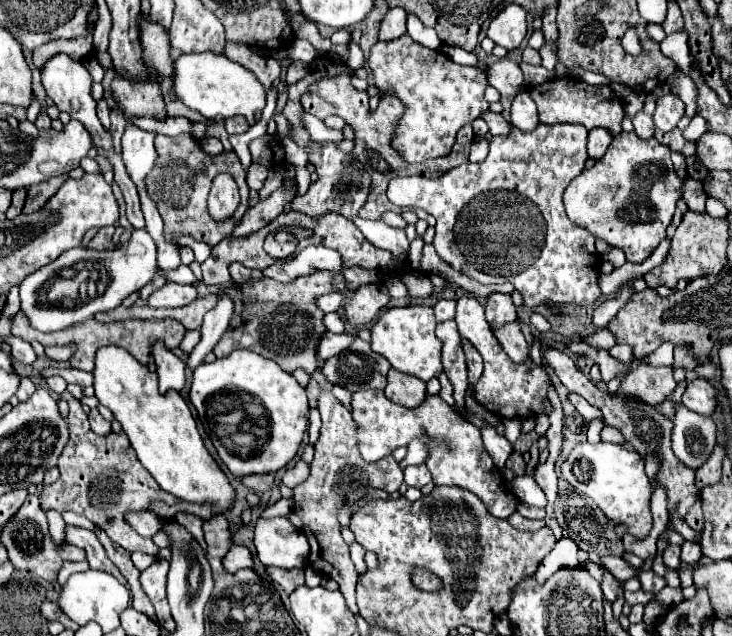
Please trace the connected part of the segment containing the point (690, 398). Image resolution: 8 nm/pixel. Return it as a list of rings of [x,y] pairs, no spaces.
[[[696,378],[688,382],[686,392],[682,394],[682,404],[694,412],[710,416],[716,410],[716,388],[708,380]]]

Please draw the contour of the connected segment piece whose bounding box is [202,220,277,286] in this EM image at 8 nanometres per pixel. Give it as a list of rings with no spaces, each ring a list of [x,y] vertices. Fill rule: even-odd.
[[[274,220],[268,226],[254,232],[252,236],[240,238],[224,238],[216,248],[212,248],[212,254],[206,262],[202,262],[202,274],[206,286],[226,286],[230,284],[228,266],[232,262],[240,262],[246,268],[258,268],[264,270],[266,266],[274,264],[276,260],[270,258],[264,250],[264,240],[272,229],[276,229]]]

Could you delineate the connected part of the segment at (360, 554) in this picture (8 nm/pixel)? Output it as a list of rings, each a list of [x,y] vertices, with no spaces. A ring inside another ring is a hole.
[[[356,540],[350,544],[350,558],[352,558],[352,562],[354,562],[354,566],[356,566],[356,570],[358,570],[360,574],[366,572],[366,564],[364,564],[364,546],[358,544]]]

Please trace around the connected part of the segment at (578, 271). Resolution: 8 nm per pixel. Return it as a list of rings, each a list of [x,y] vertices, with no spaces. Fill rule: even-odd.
[[[538,124],[536,130],[524,134],[518,128],[514,128],[514,132],[510,136],[494,136],[490,140],[490,154],[484,162],[480,164],[460,164],[452,170],[448,170],[446,174],[442,174],[436,180],[428,180],[422,176],[408,176],[408,178],[392,178],[390,186],[388,186],[388,200],[396,206],[404,206],[404,208],[424,208],[428,214],[432,214],[436,218],[436,236],[432,246],[436,248],[438,256],[442,256],[450,266],[454,266],[456,270],[462,270],[464,274],[476,278],[482,284],[504,284],[510,282],[514,284],[514,288],[524,296],[524,306],[528,308],[536,308],[542,304],[582,304],[582,306],[592,306],[596,304],[598,296],[602,294],[598,288],[598,266],[602,264],[602,256],[596,254],[594,248],[594,236],[588,234],[588,230],[568,222],[568,216],[564,212],[564,204],[562,204],[562,194],[566,190],[566,186],[584,170],[584,162],[586,162],[586,134],[588,130],[584,126],[578,124]]]

